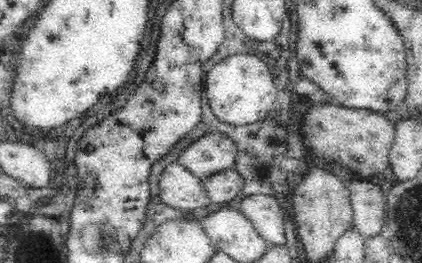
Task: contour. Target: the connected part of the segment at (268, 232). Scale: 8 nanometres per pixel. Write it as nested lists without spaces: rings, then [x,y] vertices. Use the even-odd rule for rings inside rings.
[[[254,194],[240,199],[238,209],[254,224],[256,231],[270,245],[285,243],[284,225],[282,225],[282,207],[276,197],[266,194]]]

